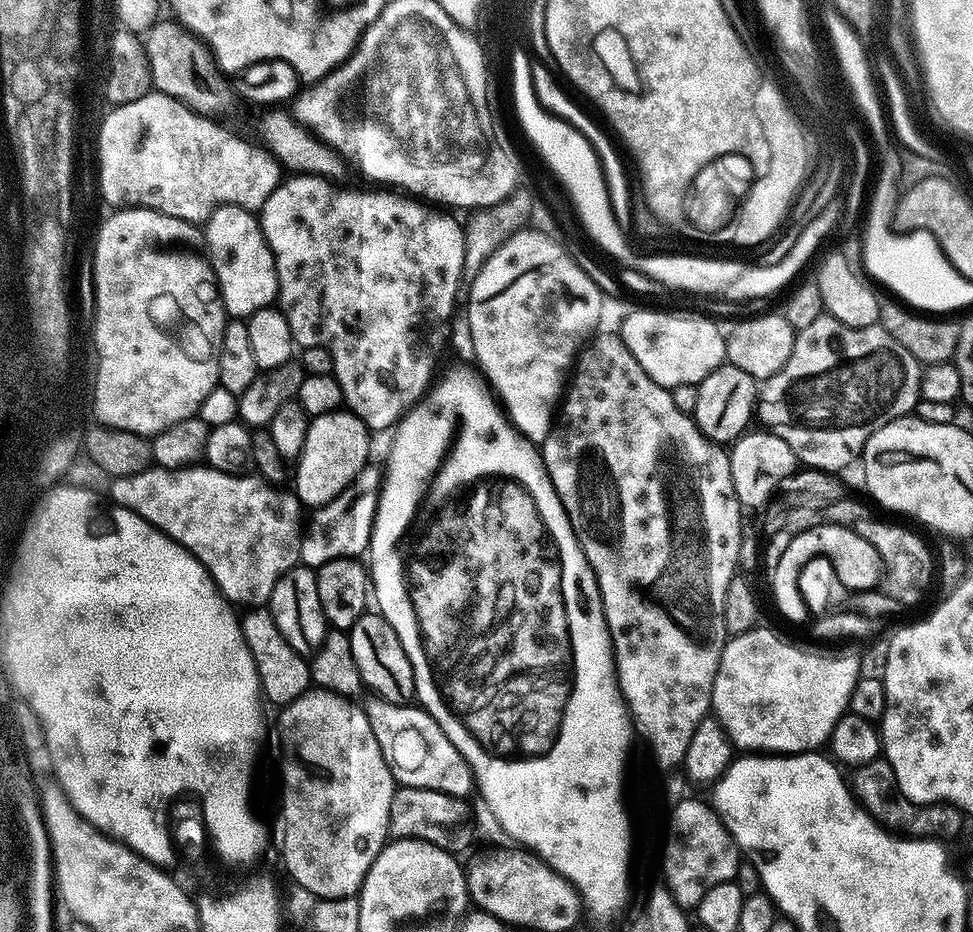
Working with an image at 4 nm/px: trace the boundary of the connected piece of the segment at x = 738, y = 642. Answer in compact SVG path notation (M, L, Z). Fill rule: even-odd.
M757 626L743 632L740 636L732 636L722 650L722 658L718 666L718 674L712 683L712 707L720 724L723 725L728 737L731 738L733 745L737 749L747 750L752 754L791 754L793 752L814 752L824 747L831 741L832 731L841 718L848 712L850 694L854 690L854 682L862 675L860 660L852 652L807 652L804 648L799 648L796 644L787 644L780 636L775 636L768 628Z

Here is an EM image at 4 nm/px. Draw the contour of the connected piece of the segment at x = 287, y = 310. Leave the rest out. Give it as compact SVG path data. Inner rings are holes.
M289 175L281 179L270 194L270 198L266 198L266 202L259 210L258 219L266 242L274 254L274 266L278 270L278 286L280 287L278 307L286 318L286 322L290 322L290 334L293 341L300 348L322 346L330 350L332 375L335 376L338 386L342 386L343 407L353 412L373 433L384 431L387 433L395 429L415 404L423 401L433 383L432 375L436 372L436 363L439 362L440 355L443 354L444 347L448 344L448 335L452 332L452 311L456 308L456 295L459 292L461 295L462 292L466 228L463 228L452 217L442 213L445 211L435 210L415 199L404 197L410 199L406 200L390 192L358 192L354 188L339 188L340 186L339 183L323 176Z

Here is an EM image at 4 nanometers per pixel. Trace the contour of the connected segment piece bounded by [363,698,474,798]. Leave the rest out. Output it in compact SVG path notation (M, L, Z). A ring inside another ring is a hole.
M379 698L365 703L363 710L368 715L370 730L374 730L374 738L378 738L382 758L386 758L399 787L438 790L451 796L471 797L471 792L474 792L472 768L466 758L454 750L454 742L442 734L442 726L434 722L431 714L419 706L391 704Z

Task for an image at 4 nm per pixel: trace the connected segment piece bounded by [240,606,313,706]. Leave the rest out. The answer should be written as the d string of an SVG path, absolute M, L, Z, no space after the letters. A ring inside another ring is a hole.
M256 606L240 616L242 634L246 638L246 646L250 646L250 654L254 658L254 666L258 670L260 691L263 699L275 706L283 706L294 702L313 687L312 670L309 661L294 650L290 642L276 625L272 613L267 607Z

